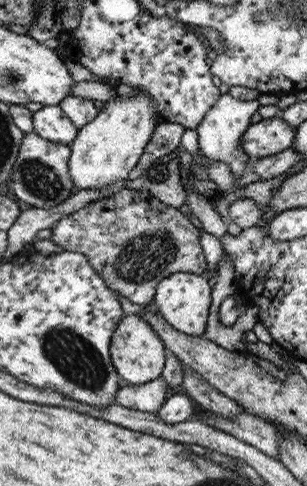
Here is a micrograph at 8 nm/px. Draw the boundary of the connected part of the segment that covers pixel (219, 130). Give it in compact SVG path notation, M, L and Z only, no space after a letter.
M274 93L270 95L262 94L261 97L252 102L244 102L236 100L230 95L220 96L215 102L213 108L209 109L207 115L203 117L201 123L197 125L196 131L198 134L199 154L205 156L207 160L213 162L225 162L231 170L234 178L241 178L241 174L245 172L245 166L251 159L247 153L242 152L241 149L241 136L251 125L251 118L255 112L259 112L261 105L275 105L279 101L280 94Z

